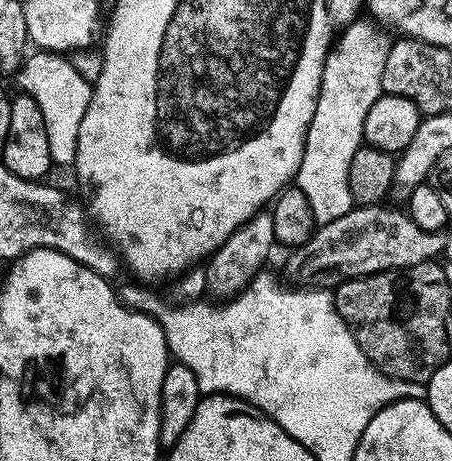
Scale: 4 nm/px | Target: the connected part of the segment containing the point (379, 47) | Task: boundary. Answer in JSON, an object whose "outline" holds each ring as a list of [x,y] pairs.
{"outline":[[[353,21],[342,30],[328,51],[314,115],[306,131],[302,163],[294,178],[295,188],[306,195],[306,203],[310,203],[310,211],[314,211],[317,226],[342,219],[346,211],[354,208],[350,195],[350,159],[354,159],[354,151],[365,144],[366,115],[384,93],[382,67],[386,67],[390,41],[380,37],[381,30],[368,21]]]}

